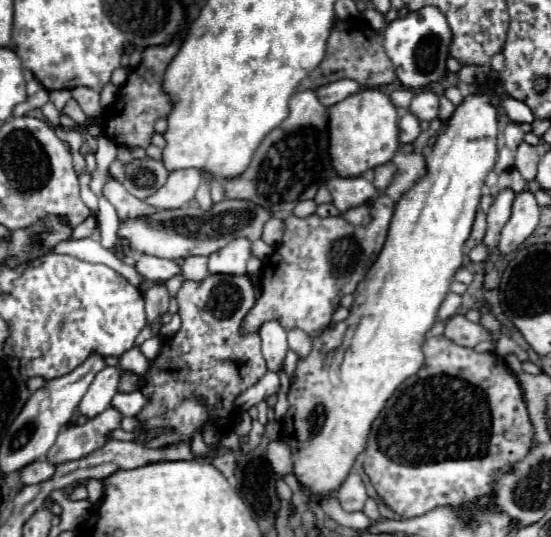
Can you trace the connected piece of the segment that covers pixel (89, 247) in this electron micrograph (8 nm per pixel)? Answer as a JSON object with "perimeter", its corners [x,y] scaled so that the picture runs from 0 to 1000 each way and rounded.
{"perimeter":[[[160,441],[160,445],[142,445],[142,449],[113,449],[94,467],[102,467],[102,471],[123,471],[123,475],[134,475],[134,479],[142,479],[149,486],[163,486],[163,490],[189,490],[189,493],[211,501],[218,512],[225,512],[247,534],[261,523],[243,497],[225,493],[207,471],[200,471],[196,464],[189,464],[181,456],[178,441]]]}

